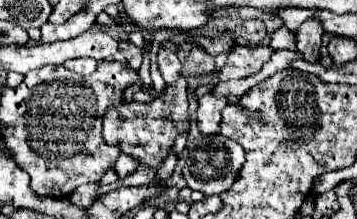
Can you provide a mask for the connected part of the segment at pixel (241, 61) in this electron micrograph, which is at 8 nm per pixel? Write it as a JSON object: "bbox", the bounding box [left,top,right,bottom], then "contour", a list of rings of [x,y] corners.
{"bbox":[194,46,274,86],"contour":[[[236,46],[222,68],[212,70],[208,74],[196,74],[194,78],[198,86],[220,84],[228,80],[242,80],[260,72],[272,54],[274,50],[270,46]]]}

